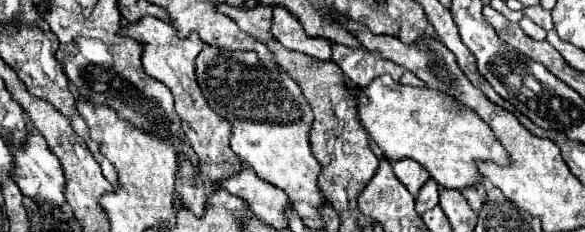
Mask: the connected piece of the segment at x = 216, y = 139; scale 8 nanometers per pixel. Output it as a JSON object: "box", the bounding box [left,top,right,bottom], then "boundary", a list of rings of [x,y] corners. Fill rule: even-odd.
{"box":[120,16,242,216],"boundary":[[[144,16],[138,24],[124,24],[120,28],[120,34],[142,44],[144,72],[150,74],[152,78],[160,80],[162,84],[166,84],[174,96],[174,102],[176,102],[174,108],[182,120],[182,132],[186,134],[188,144],[192,146],[192,150],[198,156],[198,164],[194,166],[186,160],[186,154],[180,152],[180,164],[178,164],[178,174],[176,174],[176,192],[182,196],[182,202],[186,204],[186,208],[190,208],[196,216],[202,216],[204,202],[218,186],[218,180],[234,176],[242,168],[242,162],[238,160],[238,156],[234,156],[234,152],[230,150],[230,144],[228,144],[230,124],[226,124],[226,120],[222,120],[218,114],[210,112],[210,108],[200,92],[200,86],[196,84],[194,60],[200,54],[204,42],[200,40],[200,36],[196,32],[182,40],[182,38],[178,38],[176,30],[168,22],[152,18],[152,16]]]}

